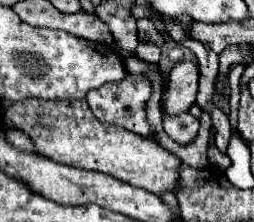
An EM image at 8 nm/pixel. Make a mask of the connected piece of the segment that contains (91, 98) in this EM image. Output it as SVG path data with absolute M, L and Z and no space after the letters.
M126 73L126 77L118 83L104 83L104 87L90 89L86 93L86 101L98 121L110 123L110 125L120 125L142 137L154 137L154 129L150 127L148 117L146 117L146 105L150 101L150 97L152 97L152 83L150 83L150 77L142 75L142 73L136 73L136 75Z

